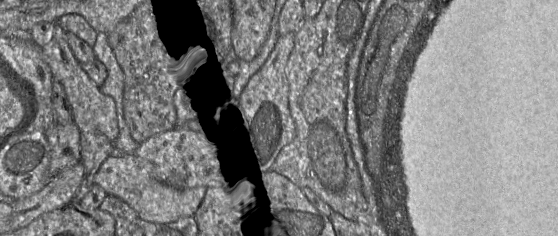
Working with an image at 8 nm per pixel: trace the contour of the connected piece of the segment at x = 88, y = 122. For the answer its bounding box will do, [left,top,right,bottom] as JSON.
[40,22,119,142]

